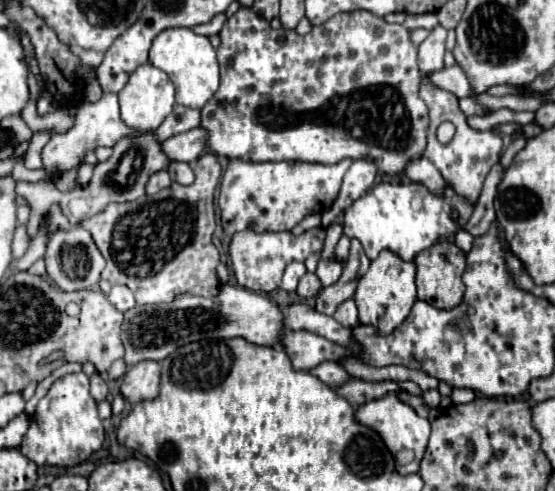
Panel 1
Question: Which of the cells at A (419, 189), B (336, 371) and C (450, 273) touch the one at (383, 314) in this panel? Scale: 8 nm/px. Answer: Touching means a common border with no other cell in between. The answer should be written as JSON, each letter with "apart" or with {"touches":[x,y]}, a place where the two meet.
{"A":{"touches":[394,253]},"B":"apart","C":{"touches":[414,279]}}

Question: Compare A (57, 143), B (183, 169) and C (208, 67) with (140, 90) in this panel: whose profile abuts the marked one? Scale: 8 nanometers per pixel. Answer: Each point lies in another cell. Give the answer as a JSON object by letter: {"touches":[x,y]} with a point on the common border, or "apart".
{"A":{"touches":[123,119]},"B":"apart","C":{"touches":[167,76]}}

